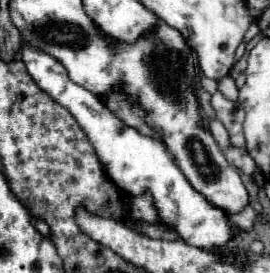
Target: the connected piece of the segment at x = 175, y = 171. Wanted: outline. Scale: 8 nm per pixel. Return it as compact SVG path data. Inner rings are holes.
M24 46L22 62L26 64L26 70L34 78L34 82L46 94L50 94L58 104L68 108L70 114L78 120L78 124L90 138L100 162L104 164L108 176L132 196L146 194L146 190L150 190L150 196L154 198L154 206L158 206L158 214L162 214L162 222L174 222L174 230L180 234L180 238L186 244L212 250L216 246L226 244L234 236L234 226L228 222L228 216L222 210L208 204L206 198L190 186L190 182L184 178L172 154L162 142L142 136L134 128L128 128L126 124L122 124L104 106L100 96L74 84L68 78L64 66L58 64L52 56L40 50L32 50L30 46Z

